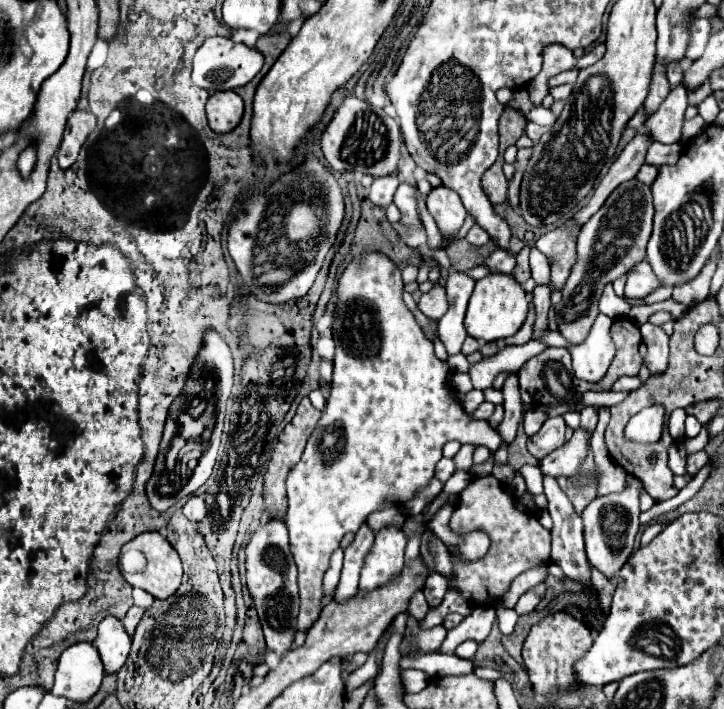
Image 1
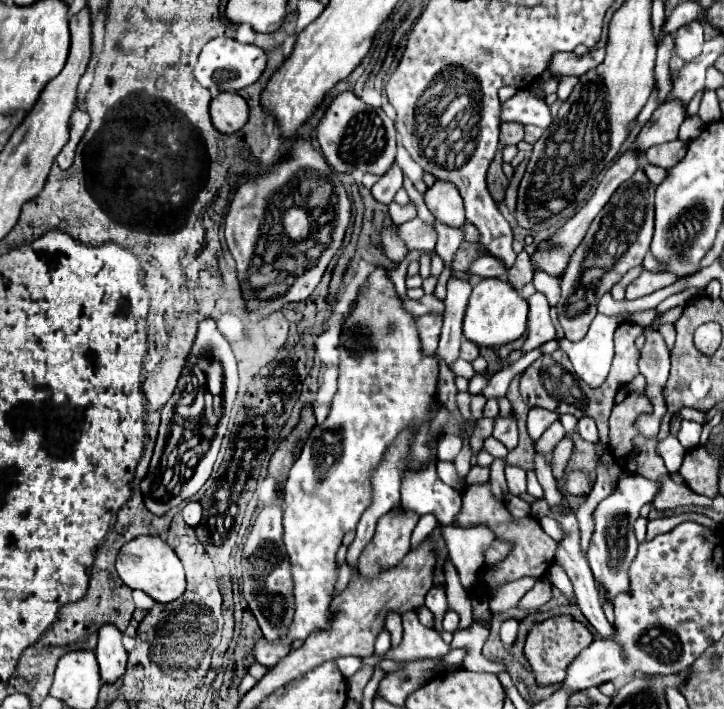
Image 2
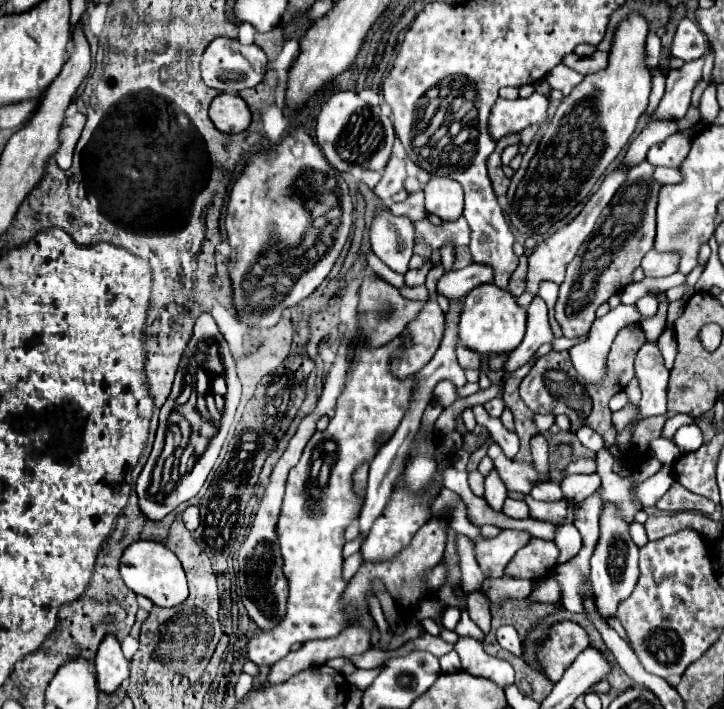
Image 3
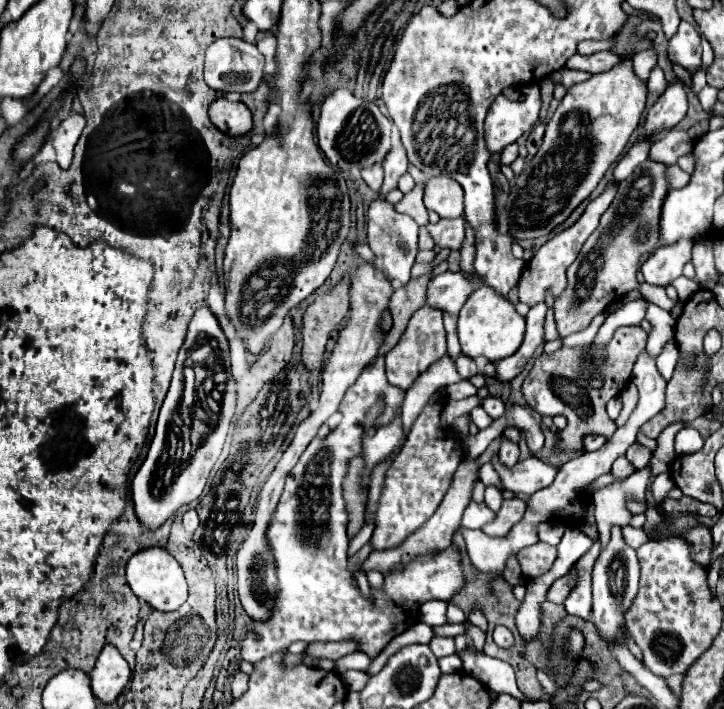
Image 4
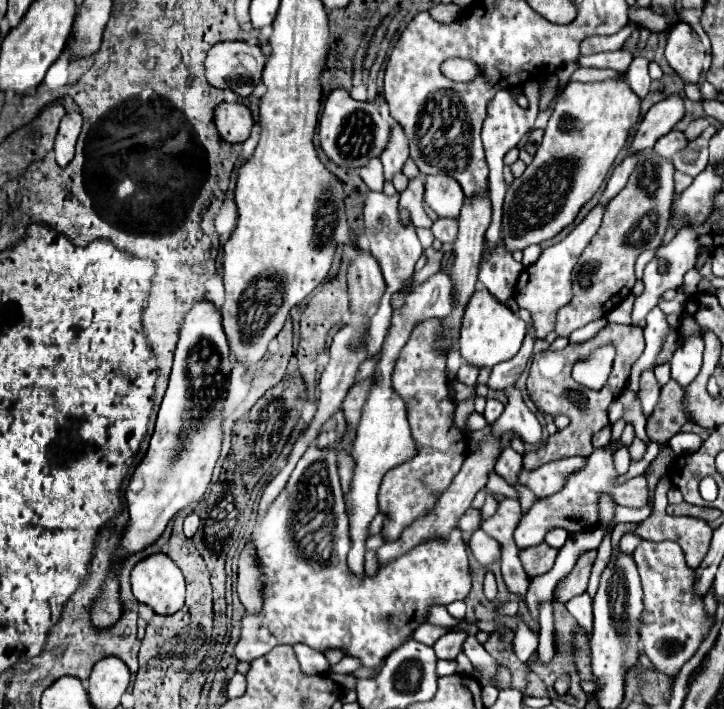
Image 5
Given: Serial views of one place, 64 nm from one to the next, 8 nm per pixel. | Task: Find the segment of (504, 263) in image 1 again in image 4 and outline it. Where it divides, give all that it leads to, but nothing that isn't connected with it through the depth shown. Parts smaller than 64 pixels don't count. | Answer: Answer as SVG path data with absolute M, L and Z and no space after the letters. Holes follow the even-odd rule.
M444 272L432 276L426 286L426 306L446 312L450 316L458 316L466 298L478 288L482 280L474 274L472 280L466 280L460 272Z

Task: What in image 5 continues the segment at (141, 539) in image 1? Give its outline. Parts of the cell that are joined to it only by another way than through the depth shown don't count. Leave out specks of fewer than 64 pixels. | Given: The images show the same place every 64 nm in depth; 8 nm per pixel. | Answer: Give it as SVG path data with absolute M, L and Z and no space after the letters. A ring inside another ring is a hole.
M152 554L136 564L130 576L132 594L156 614L176 614L184 606L186 584L180 568L166 554Z

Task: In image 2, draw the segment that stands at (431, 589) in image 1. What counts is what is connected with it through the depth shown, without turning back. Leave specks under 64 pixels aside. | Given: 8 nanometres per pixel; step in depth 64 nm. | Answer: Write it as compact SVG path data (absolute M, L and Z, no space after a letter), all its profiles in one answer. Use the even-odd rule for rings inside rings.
M434 586L434 588L428 592L424 604L426 604L426 608L434 614L436 630L438 630L438 632L442 634L442 638L450 644L450 642L452 642L452 634L442 628L442 618L444 618L444 614L448 612L448 602L446 602L446 590L444 590L444 586L438 586L438 588Z

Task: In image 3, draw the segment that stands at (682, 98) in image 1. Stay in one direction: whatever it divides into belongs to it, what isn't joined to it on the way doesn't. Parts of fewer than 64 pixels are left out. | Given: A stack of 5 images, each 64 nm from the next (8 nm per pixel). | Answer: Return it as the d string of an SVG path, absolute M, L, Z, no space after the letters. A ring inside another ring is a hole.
M650 120L648 126L632 140L632 144L630 144L630 148L628 148L628 152L626 152L620 166L626 168L626 170L634 168L642 160L646 160L646 152L654 144L666 140L674 132L678 132L678 122L676 120Z

